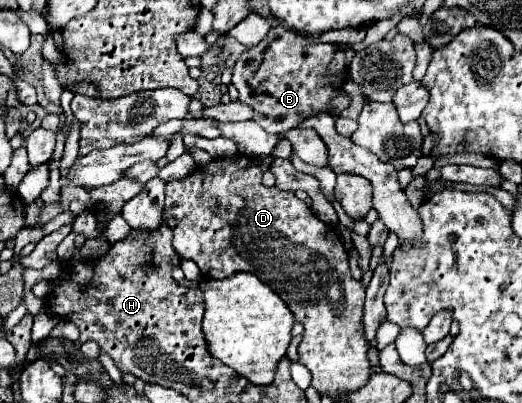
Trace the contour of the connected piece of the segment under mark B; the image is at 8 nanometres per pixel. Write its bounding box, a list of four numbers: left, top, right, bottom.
[233,25,349,133]

